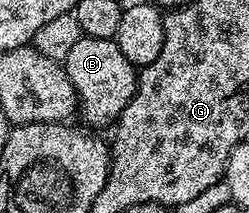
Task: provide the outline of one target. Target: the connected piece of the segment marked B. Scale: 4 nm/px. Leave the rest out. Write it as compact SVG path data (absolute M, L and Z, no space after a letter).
M79 38L69 51L65 69L77 95L78 113L83 113L84 120L91 126L110 127L118 123L123 110L134 96L137 85L136 67L125 60L118 44L109 38Z

